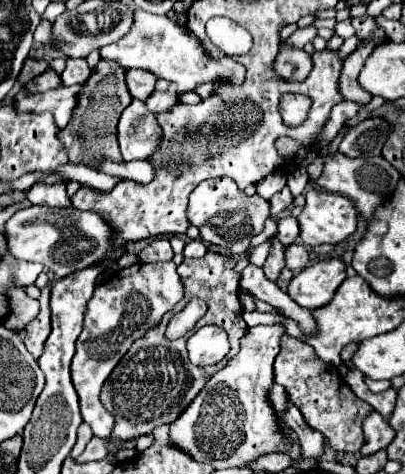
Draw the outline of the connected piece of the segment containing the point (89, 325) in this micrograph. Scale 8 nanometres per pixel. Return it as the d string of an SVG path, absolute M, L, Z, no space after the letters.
M174 261L158 263L134 263L126 269L112 273L100 285L96 285L92 299L86 303L84 329L76 341L76 355L72 359L72 383L80 397L82 419L92 427L94 437L110 439L114 429L114 415L100 403L102 383L112 369L130 349L130 345L156 327L164 313L174 309L182 299L184 289Z

